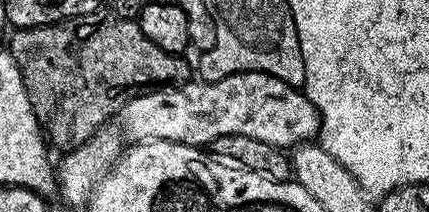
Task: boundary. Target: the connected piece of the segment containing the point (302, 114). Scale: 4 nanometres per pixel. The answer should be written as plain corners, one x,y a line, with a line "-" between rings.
258,71
230,72
214,82
191,80
182,86
163,85
138,92
126,102
126,130
134,142
183,142
209,147
220,136
242,135
269,146
289,149
313,141
321,126
321,114
303,91
286,81

